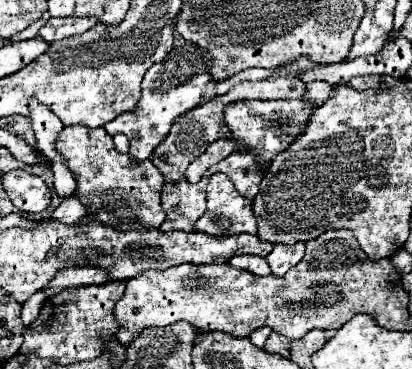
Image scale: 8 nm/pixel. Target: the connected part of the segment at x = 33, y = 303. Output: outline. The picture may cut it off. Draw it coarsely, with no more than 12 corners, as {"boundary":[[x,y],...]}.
{"boundary":[[40,290],[22,304],[26,327],[38,317],[47,297]]}

